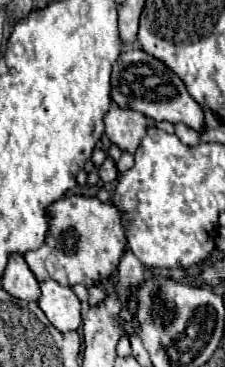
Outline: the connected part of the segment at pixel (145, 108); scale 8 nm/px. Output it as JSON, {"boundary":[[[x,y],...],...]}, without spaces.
{"boundary":[[[124,50],[112,68],[112,100],[144,116],[152,118],[154,122],[170,122],[170,124],[186,124],[192,130],[204,128],[204,114],[200,104],[188,94],[182,80],[168,70],[160,60],[146,54],[144,50]]]}

